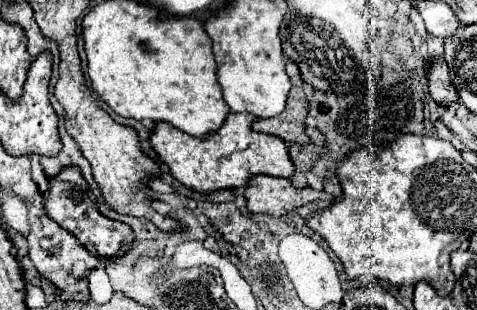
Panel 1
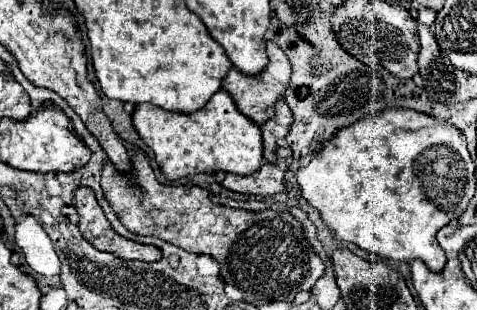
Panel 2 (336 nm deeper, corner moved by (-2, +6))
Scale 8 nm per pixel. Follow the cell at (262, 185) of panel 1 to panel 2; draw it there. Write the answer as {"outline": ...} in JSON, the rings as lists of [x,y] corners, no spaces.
{"outline":[[[264,162],[250,176],[226,174],[220,184],[228,190],[234,190],[234,192],[240,192],[246,196],[272,196],[286,188],[284,186],[284,170],[280,170],[276,164],[268,164],[268,162]]]}

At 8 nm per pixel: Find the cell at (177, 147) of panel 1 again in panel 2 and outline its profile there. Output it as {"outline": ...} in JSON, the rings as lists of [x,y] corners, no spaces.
{"outline":[[[218,90],[214,98],[210,98],[208,106],[194,114],[174,114],[154,104],[136,106],[132,112],[132,124],[138,136],[152,148],[156,162],[168,180],[220,170],[244,176],[256,172],[264,162],[260,128],[238,112],[234,100],[224,90]]]}

